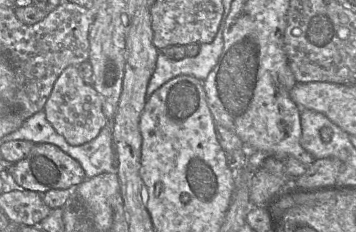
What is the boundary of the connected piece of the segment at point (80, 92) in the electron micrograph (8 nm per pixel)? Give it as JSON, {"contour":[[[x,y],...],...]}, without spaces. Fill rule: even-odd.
{"contour":[[[77,66],[66,67],[56,80],[44,106],[47,121],[68,144],[81,146],[94,140],[108,123],[102,110],[102,99],[93,85],[86,84]]]}

